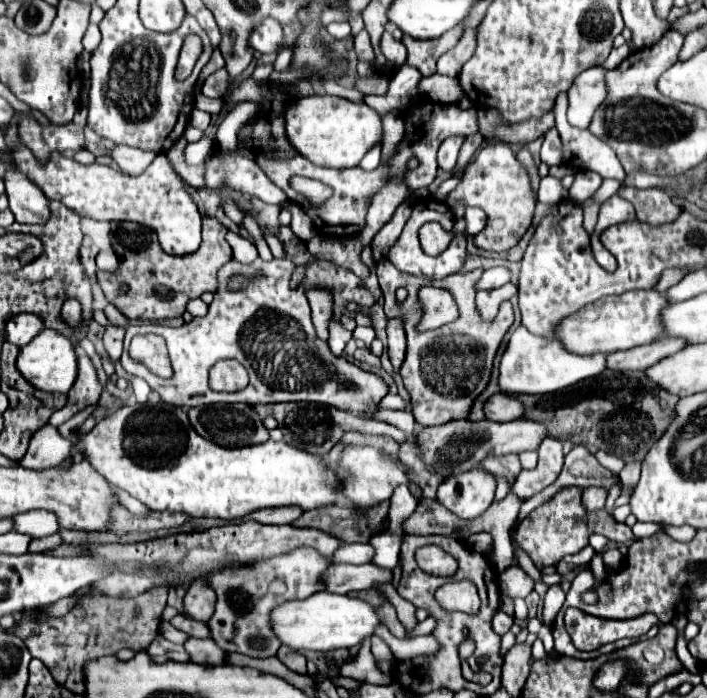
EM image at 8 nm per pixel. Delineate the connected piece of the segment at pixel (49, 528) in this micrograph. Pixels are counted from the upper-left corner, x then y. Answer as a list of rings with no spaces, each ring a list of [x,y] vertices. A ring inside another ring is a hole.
[[[33,510],[33,512],[25,512],[25,514],[21,512],[21,514],[13,516],[11,520],[13,520],[11,532],[27,534],[31,538],[51,536],[59,530],[57,516],[53,512],[45,512],[45,510]]]

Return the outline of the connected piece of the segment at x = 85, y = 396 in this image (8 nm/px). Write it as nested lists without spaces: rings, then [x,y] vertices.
[[[79,352],[79,376],[73,384],[73,388],[69,390],[69,402],[67,406],[63,406],[59,412],[55,412],[49,420],[51,426],[61,426],[63,422],[67,422],[69,418],[73,418],[77,412],[85,410],[87,406],[95,406],[99,402],[99,396],[103,392],[103,384],[97,378],[95,366],[91,364],[87,354]]]

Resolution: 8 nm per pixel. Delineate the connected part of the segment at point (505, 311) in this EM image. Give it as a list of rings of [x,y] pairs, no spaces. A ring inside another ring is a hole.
[[[387,260],[377,264],[377,278],[379,286],[385,298],[385,314],[387,318],[405,318],[405,332],[407,332],[407,356],[401,366],[403,382],[411,394],[411,406],[413,416],[421,426],[441,426],[451,420],[465,420],[471,414],[475,398],[487,388],[493,360],[497,356],[497,350],[503,342],[503,336],[513,324],[513,308],[509,302],[503,302],[499,308],[499,314],[493,322],[483,322],[475,310],[475,282],[483,270],[473,270],[469,274],[455,274],[447,276],[445,280],[419,280],[419,278],[407,278],[403,272],[399,272],[395,266],[391,266]],[[399,286],[405,286],[409,296],[407,300],[399,302],[395,298],[395,290]],[[423,286],[435,286],[445,288],[453,294],[459,318],[451,324],[445,324],[445,328],[419,332],[415,326],[421,320],[423,304],[419,302],[419,288]]]

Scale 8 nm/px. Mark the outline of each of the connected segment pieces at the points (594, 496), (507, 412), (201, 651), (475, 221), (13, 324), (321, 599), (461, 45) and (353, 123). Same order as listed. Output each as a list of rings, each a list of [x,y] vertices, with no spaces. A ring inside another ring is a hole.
[[[585,488],[583,489],[583,504],[587,510],[599,510],[605,506],[607,490],[605,488]]]
[[[495,394],[485,404],[485,416],[493,422],[511,422],[525,414],[525,406],[519,398],[507,394]]]
[[[189,638],[185,642],[185,650],[191,656],[191,662],[195,664],[207,664],[207,666],[219,666],[225,664],[225,652],[213,644],[211,638],[199,640],[199,638]]]
[[[467,208],[465,212],[465,232],[469,236],[475,236],[477,232],[481,232],[485,228],[485,222],[487,222],[487,216],[481,208]]]
[[[17,314],[13,316],[7,326],[5,326],[5,334],[7,340],[17,344],[17,346],[25,346],[29,344],[41,330],[45,328],[45,324],[41,322],[41,316],[33,316],[33,314]]]
[[[317,592],[305,600],[291,600],[275,608],[273,612],[273,632],[277,638],[295,648],[295,650],[337,650],[359,646],[365,638],[375,634],[375,628],[381,626],[381,618],[375,606],[361,598],[341,596],[333,592]]]
[[[469,28],[461,36],[461,40],[437,60],[437,72],[455,78],[463,68],[463,64],[473,56],[473,50],[475,50],[475,28]]]
[[[305,96],[293,100],[287,110],[287,136],[301,156],[317,166],[353,168],[363,156],[383,144],[383,122],[379,112],[363,102],[351,102],[339,96]]]

